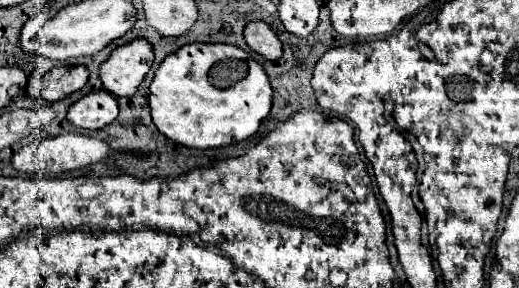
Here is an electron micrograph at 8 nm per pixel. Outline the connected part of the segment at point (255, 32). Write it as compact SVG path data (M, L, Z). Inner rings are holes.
M250 21L244 27L244 39L252 51L270 61L282 57L282 41L264 21Z

